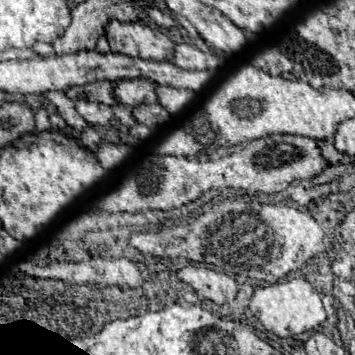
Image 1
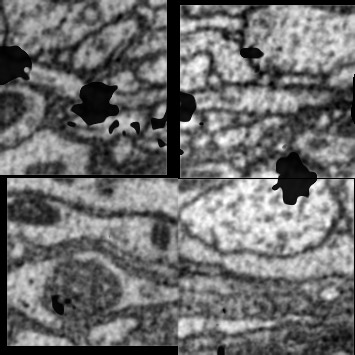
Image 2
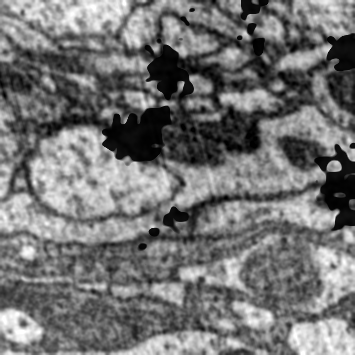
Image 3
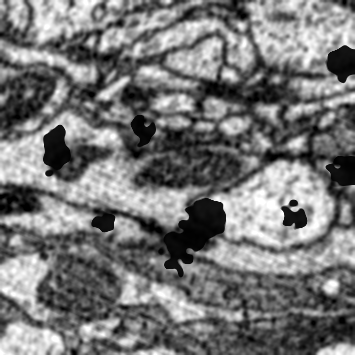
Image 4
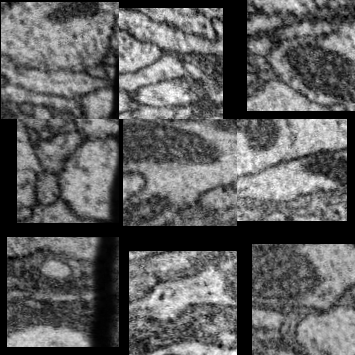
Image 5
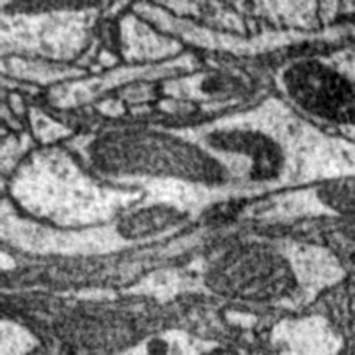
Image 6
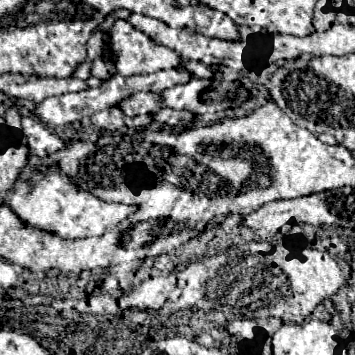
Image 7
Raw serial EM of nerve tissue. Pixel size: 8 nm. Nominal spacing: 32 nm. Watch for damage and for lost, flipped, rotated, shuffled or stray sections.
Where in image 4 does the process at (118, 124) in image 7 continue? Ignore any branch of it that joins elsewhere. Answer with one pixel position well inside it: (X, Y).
(238, 125)

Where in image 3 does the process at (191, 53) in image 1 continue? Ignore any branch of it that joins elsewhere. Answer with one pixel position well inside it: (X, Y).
(231, 57)

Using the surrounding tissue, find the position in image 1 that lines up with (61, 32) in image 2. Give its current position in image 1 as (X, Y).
(251, 12)

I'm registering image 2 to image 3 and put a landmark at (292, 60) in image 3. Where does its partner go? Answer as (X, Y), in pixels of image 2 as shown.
(66, 83)

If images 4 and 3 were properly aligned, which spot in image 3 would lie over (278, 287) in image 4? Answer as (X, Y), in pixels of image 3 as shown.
(81, 257)

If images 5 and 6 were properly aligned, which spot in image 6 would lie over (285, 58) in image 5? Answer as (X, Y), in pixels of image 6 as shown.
(287, 76)

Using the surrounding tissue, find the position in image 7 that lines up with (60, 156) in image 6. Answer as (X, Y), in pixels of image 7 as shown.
(57, 169)

